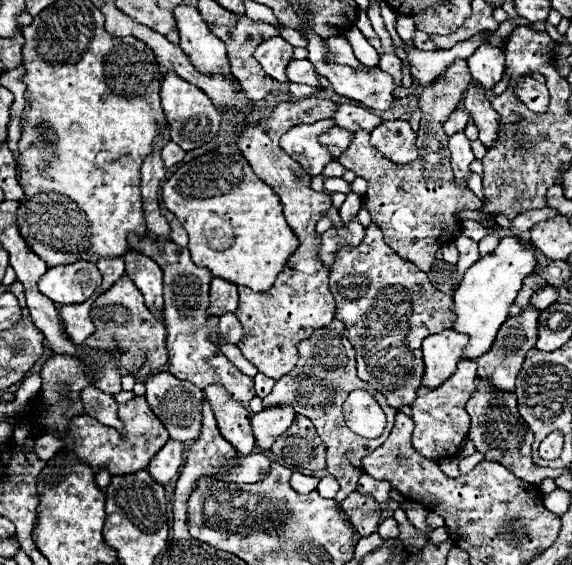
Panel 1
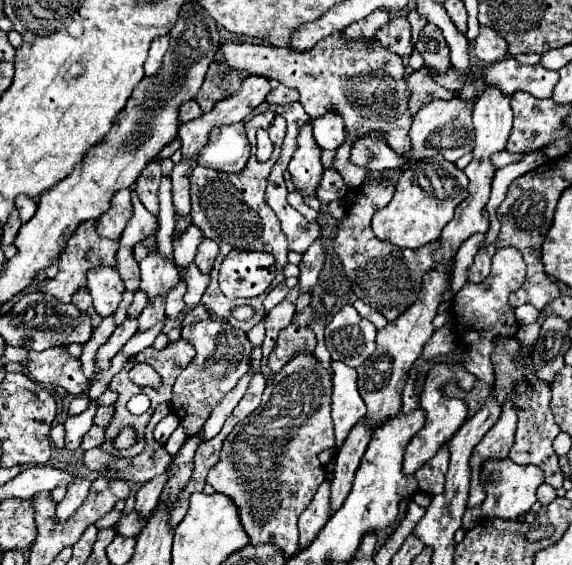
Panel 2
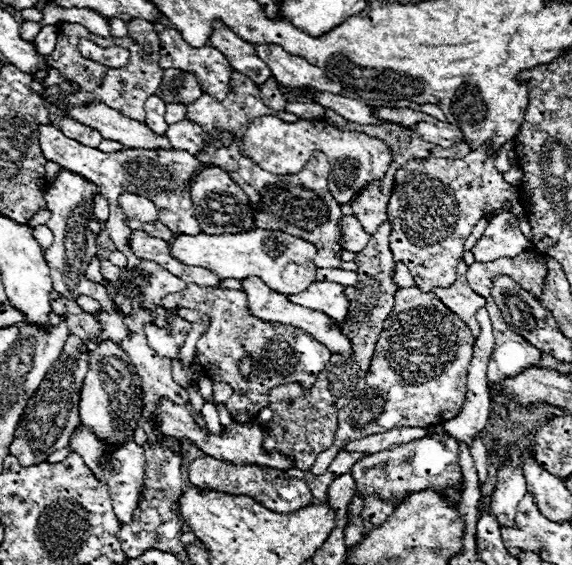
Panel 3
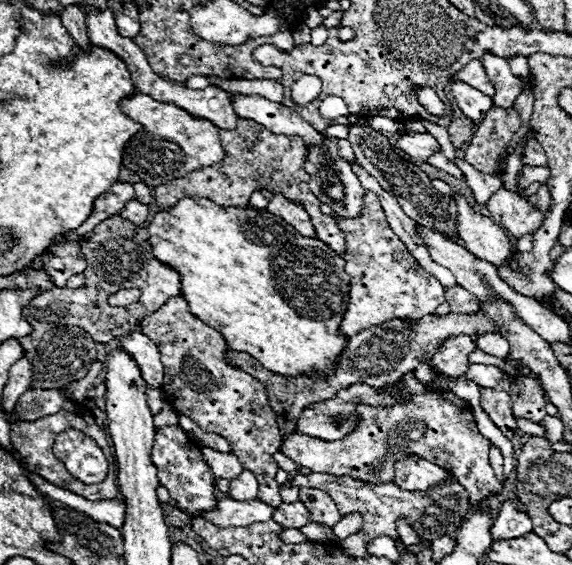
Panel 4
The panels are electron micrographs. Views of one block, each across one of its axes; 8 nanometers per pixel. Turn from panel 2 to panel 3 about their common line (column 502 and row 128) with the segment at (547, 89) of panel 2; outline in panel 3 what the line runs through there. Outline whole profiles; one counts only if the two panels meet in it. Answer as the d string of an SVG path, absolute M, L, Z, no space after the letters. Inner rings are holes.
M62 118L60 130L62 130L64 136L68 136L68 138L72 138L72 140L84 144L84 146L96 148L102 142L100 132L96 132L94 128L88 128L86 124L80 124L80 122L72 120L72 118Z

